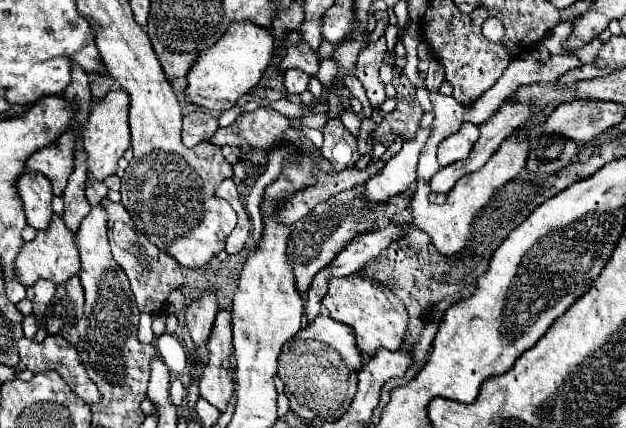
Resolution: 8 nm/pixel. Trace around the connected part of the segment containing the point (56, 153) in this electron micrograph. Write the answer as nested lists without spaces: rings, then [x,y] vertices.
[[[66,131],[56,143],[34,153],[28,159],[26,167],[28,171],[46,175],[52,183],[54,195],[62,195],[66,181],[74,171],[74,149],[76,149],[76,137],[72,131]]]

